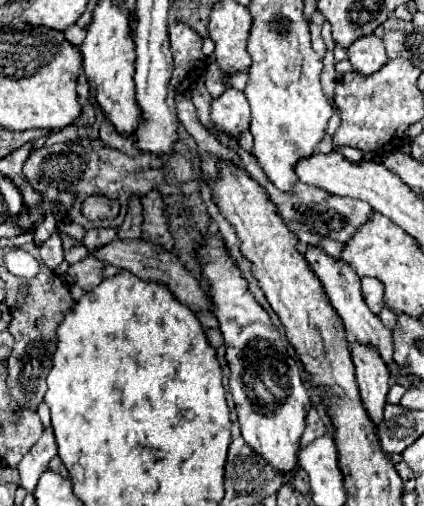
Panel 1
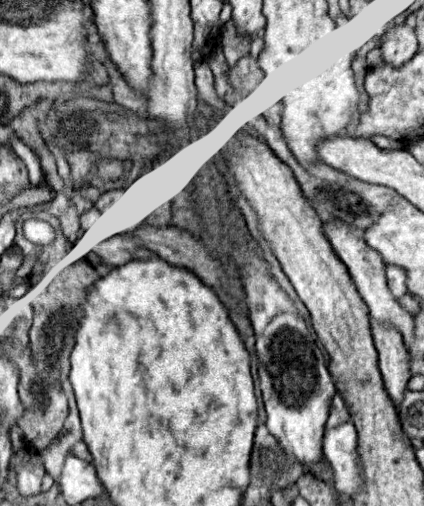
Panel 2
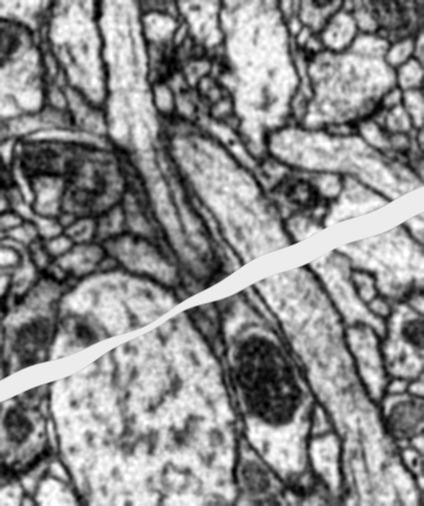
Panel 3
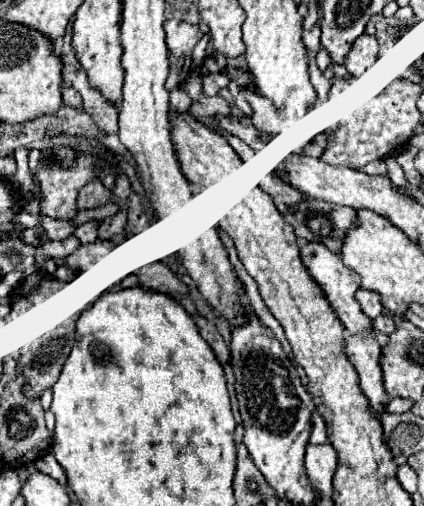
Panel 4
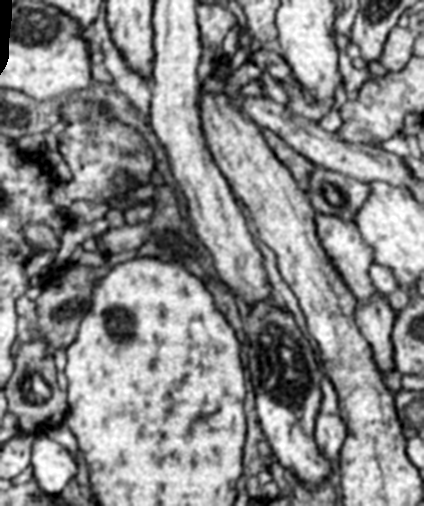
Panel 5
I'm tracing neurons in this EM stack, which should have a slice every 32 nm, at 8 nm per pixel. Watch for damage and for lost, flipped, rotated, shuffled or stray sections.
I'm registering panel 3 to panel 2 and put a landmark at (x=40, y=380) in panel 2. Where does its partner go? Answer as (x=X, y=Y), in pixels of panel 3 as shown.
(x=19, y=411)

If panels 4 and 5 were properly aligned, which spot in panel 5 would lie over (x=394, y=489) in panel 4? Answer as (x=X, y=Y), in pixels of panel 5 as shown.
(x=405, y=463)

